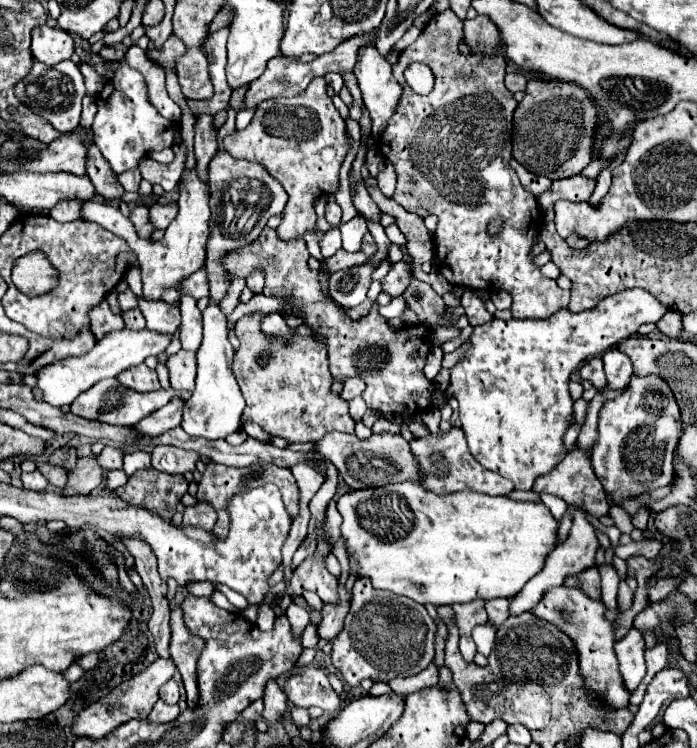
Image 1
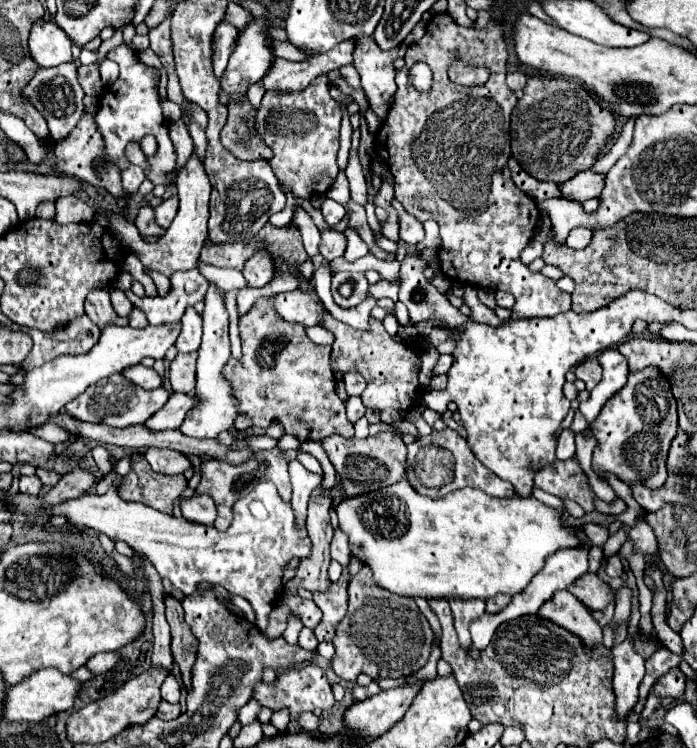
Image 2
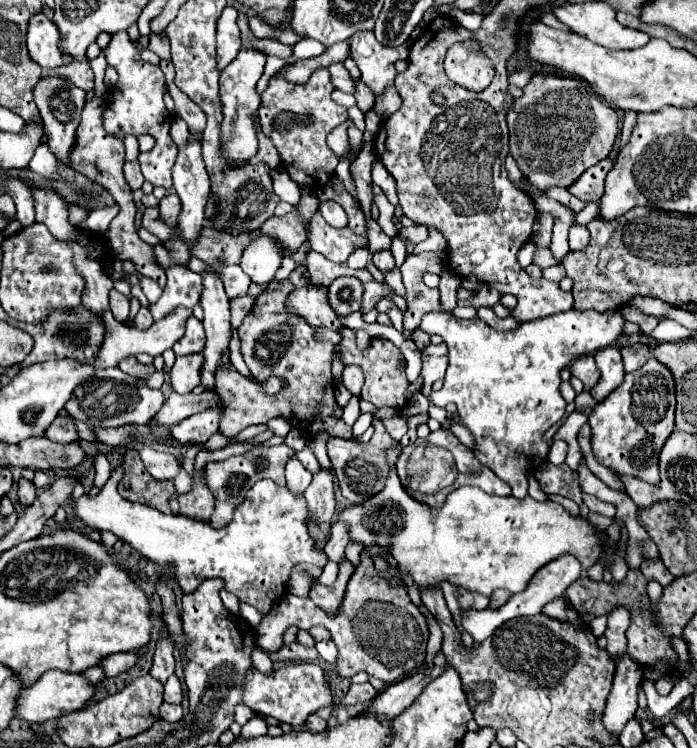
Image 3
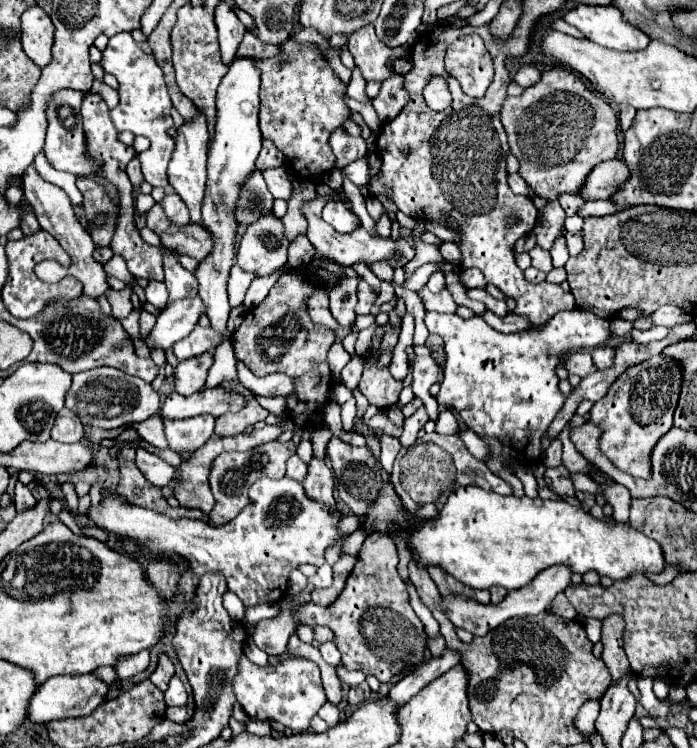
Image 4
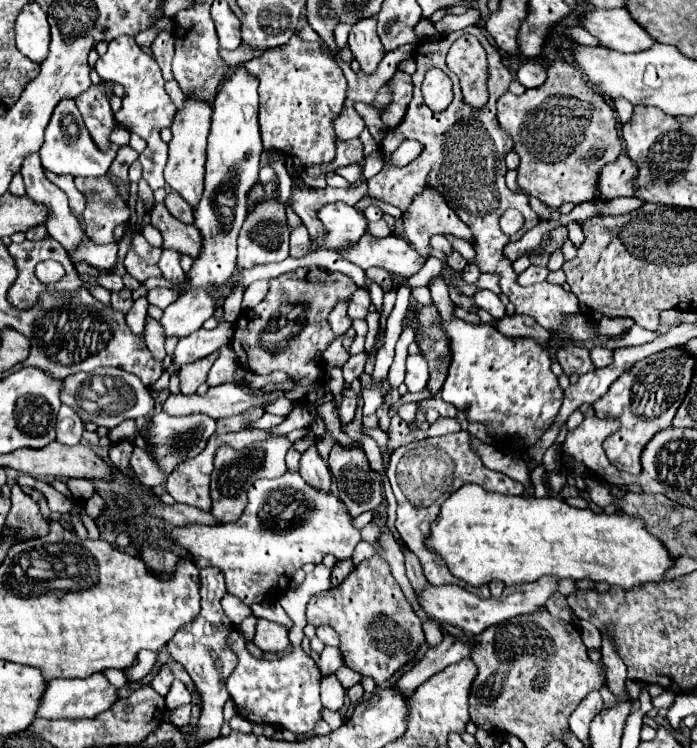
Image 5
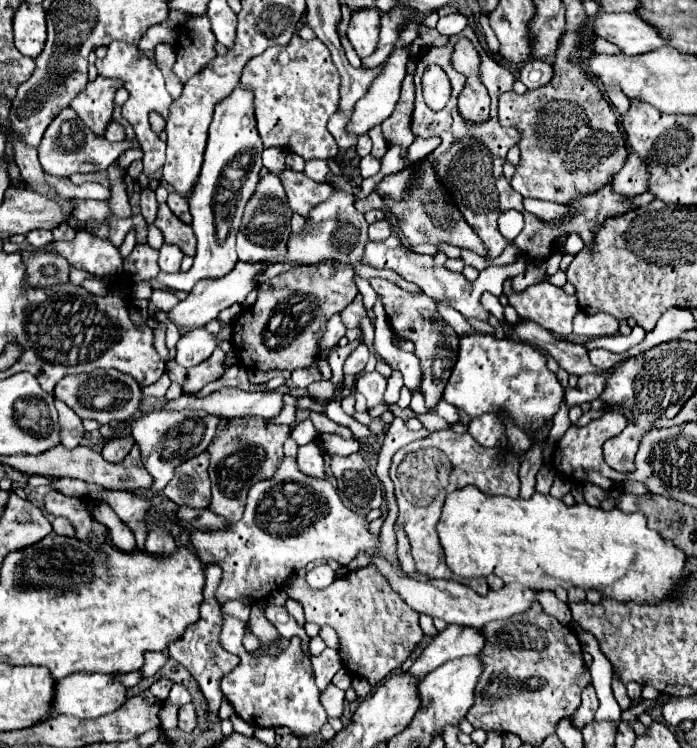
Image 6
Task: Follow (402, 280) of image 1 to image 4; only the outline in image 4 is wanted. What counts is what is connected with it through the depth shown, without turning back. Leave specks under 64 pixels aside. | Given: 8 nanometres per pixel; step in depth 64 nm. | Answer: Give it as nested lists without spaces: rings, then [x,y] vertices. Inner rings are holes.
[[[360,280],[358,282],[358,304],[356,304],[354,312],[356,314],[368,314],[372,304],[374,304],[374,300],[376,300],[376,294],[372,292],[372,288],[364,280]]]

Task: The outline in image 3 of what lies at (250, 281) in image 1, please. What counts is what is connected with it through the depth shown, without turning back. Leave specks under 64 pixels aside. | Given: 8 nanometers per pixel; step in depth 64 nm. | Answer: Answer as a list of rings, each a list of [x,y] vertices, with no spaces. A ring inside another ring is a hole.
[[[260,234],[250,240],[250,244],[244,248],[244,254],[240,258],[242,270],[252,278],[252,282],[264,284],[270,282],[280,268],[284,258],[282,244],[266,234]]]

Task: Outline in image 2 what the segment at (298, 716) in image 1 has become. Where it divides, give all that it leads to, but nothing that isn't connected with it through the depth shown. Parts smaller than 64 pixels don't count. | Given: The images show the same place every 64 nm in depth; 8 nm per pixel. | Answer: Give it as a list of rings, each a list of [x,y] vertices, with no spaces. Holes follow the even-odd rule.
[[[304,712],[304,714],[300,714],[298,724],[300,724],[302,730],[306,730],[306,732],[318,732],[318,728],[320,728],[320,720],[318,720],[312,712]]]

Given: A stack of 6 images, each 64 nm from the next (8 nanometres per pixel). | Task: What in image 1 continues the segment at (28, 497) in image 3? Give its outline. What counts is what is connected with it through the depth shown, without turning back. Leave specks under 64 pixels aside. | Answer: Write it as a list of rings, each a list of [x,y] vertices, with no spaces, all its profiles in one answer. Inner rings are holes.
[[[38,470],[30,472],[30,474],[24,474],[24,478],[22,478],[22,488],[24,490],[36,490],[36,492],[40,492],[46,486],[48,486],[48,480]]]

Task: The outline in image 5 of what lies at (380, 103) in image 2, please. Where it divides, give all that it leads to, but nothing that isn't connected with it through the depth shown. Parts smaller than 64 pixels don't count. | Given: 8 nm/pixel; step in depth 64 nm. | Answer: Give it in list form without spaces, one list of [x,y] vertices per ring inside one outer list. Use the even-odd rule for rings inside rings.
[[[376,16],[364,20],[360,18],[360,24],[354,24],[348,36],[350,50],[354,58],[360,62],[364,72],[374,72],[380,60],[384,58],[384,48],[380,44],[380,38],[376,34]]]

